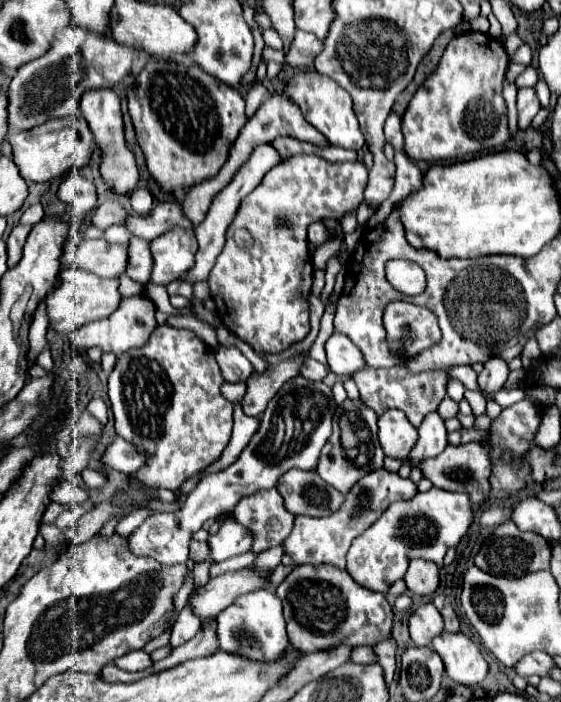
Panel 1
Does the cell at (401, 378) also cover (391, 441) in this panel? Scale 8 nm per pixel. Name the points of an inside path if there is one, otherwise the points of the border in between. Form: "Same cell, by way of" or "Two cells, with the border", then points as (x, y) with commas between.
Two cells, with the border (379, 415), (392, 409), (402, 410), (407, 415), (409, 422), (418, 429)

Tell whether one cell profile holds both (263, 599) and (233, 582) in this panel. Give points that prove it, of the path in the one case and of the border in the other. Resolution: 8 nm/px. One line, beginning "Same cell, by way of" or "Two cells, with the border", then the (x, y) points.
Two cells, with the border (216, 618), (222, 611), (225, 611), (225, 608), (228, 608), (239, 596), (263, 588), (271, 588)

